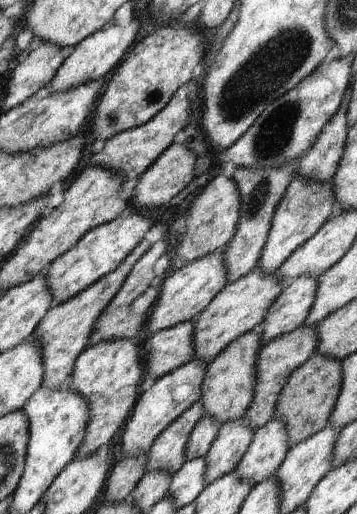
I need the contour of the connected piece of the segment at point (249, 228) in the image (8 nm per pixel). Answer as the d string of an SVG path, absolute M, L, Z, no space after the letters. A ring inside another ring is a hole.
M281 164L281 168L265 168L265 170L255 170L255 168L237 168L233 174L233 182L240 192L241 208L237 230L233 238L229 240L224 248L223 258L225 258L225 268L227 268L227 282L233 284L242 276L247 276L259 263L261 250L265 246L271 220L279 200L281 200L287 186L292 181L293 170L290 164Z

